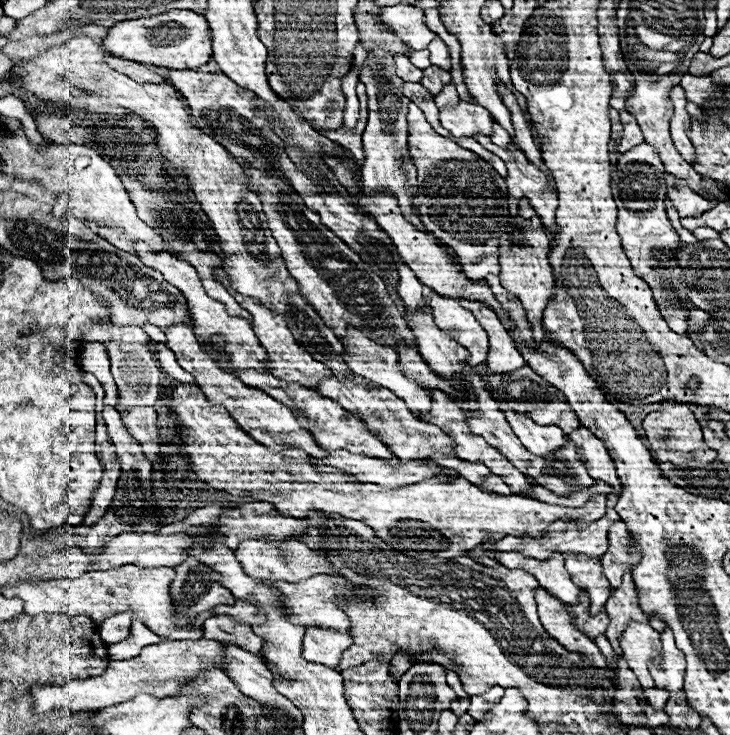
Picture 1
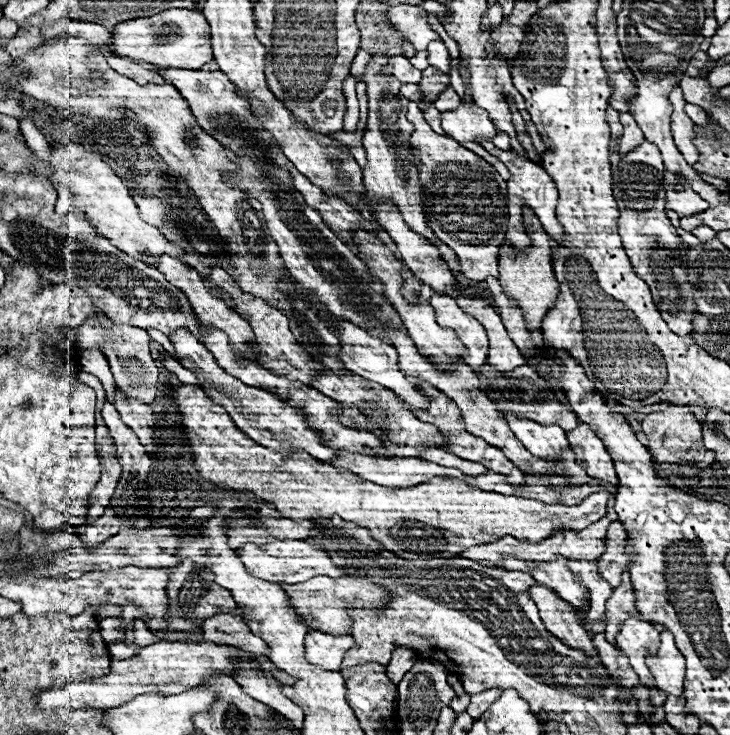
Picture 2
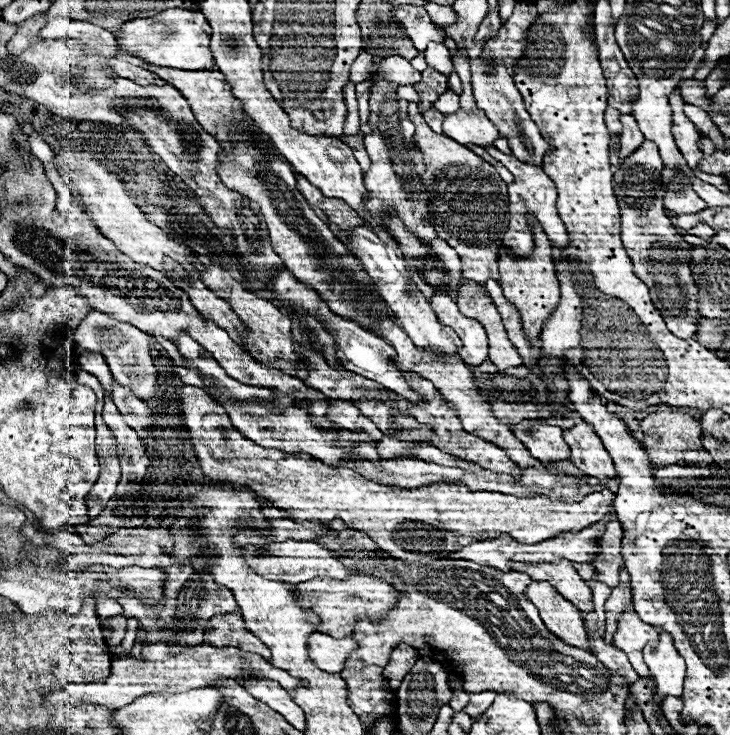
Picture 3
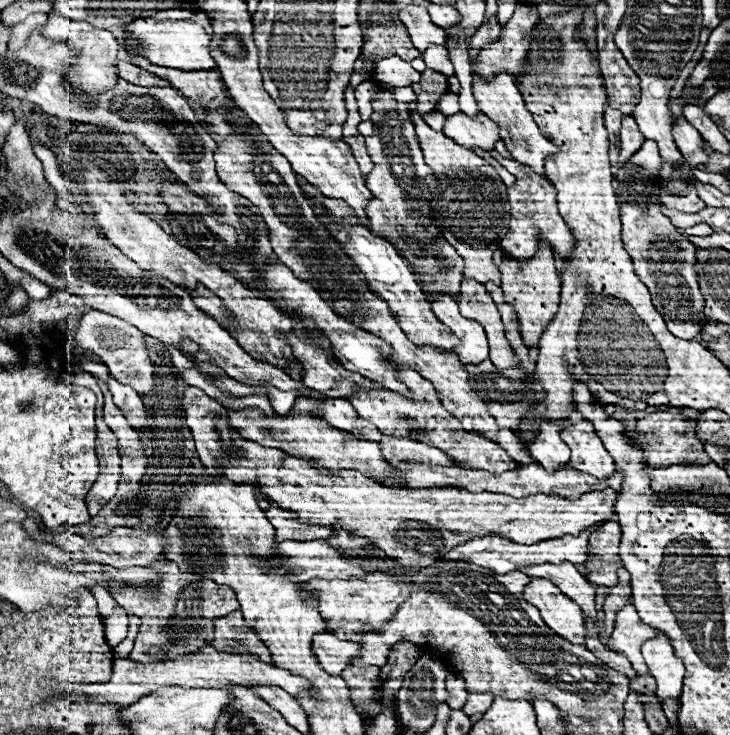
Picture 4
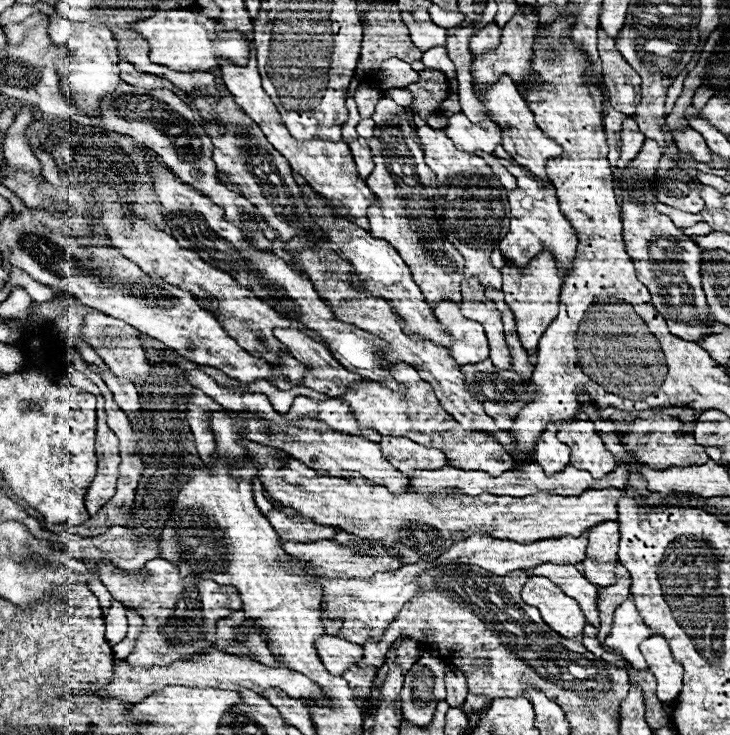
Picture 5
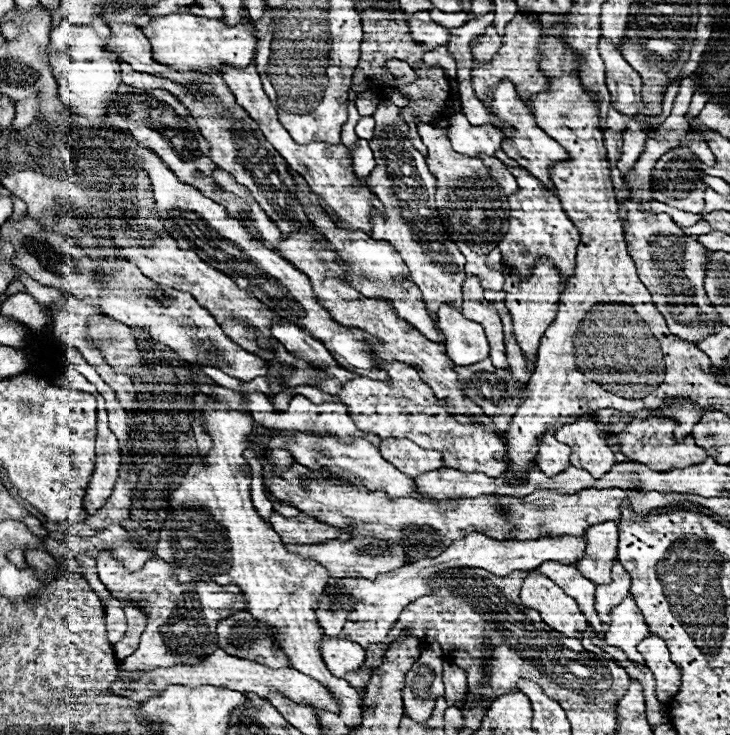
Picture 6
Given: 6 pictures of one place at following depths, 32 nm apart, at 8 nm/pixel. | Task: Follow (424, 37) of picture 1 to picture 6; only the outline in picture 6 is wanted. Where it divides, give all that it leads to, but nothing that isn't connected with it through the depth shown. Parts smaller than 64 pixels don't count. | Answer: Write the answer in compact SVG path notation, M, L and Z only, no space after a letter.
M418 12L414 16L406 16L410 22L410 32L414 36L416 42L426 44L428 48L438 48L438 46L446 46L450 40L450 32L448 28L436 24L434 20L426 18L426 12Z

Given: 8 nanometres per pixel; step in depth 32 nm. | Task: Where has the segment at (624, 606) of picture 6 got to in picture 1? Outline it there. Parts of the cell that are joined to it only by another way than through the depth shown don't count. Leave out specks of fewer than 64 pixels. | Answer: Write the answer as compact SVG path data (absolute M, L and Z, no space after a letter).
M630 620L620 636L620 648L624 652L624 658L628 660L628 666L638 676L648 702L656 710L662 710L668 700L668 694L662 692L662 688L654 688L654 680L648 670L650 668L648 662L658 660L660 656L660 650L662 650L660 634L650 624Z

